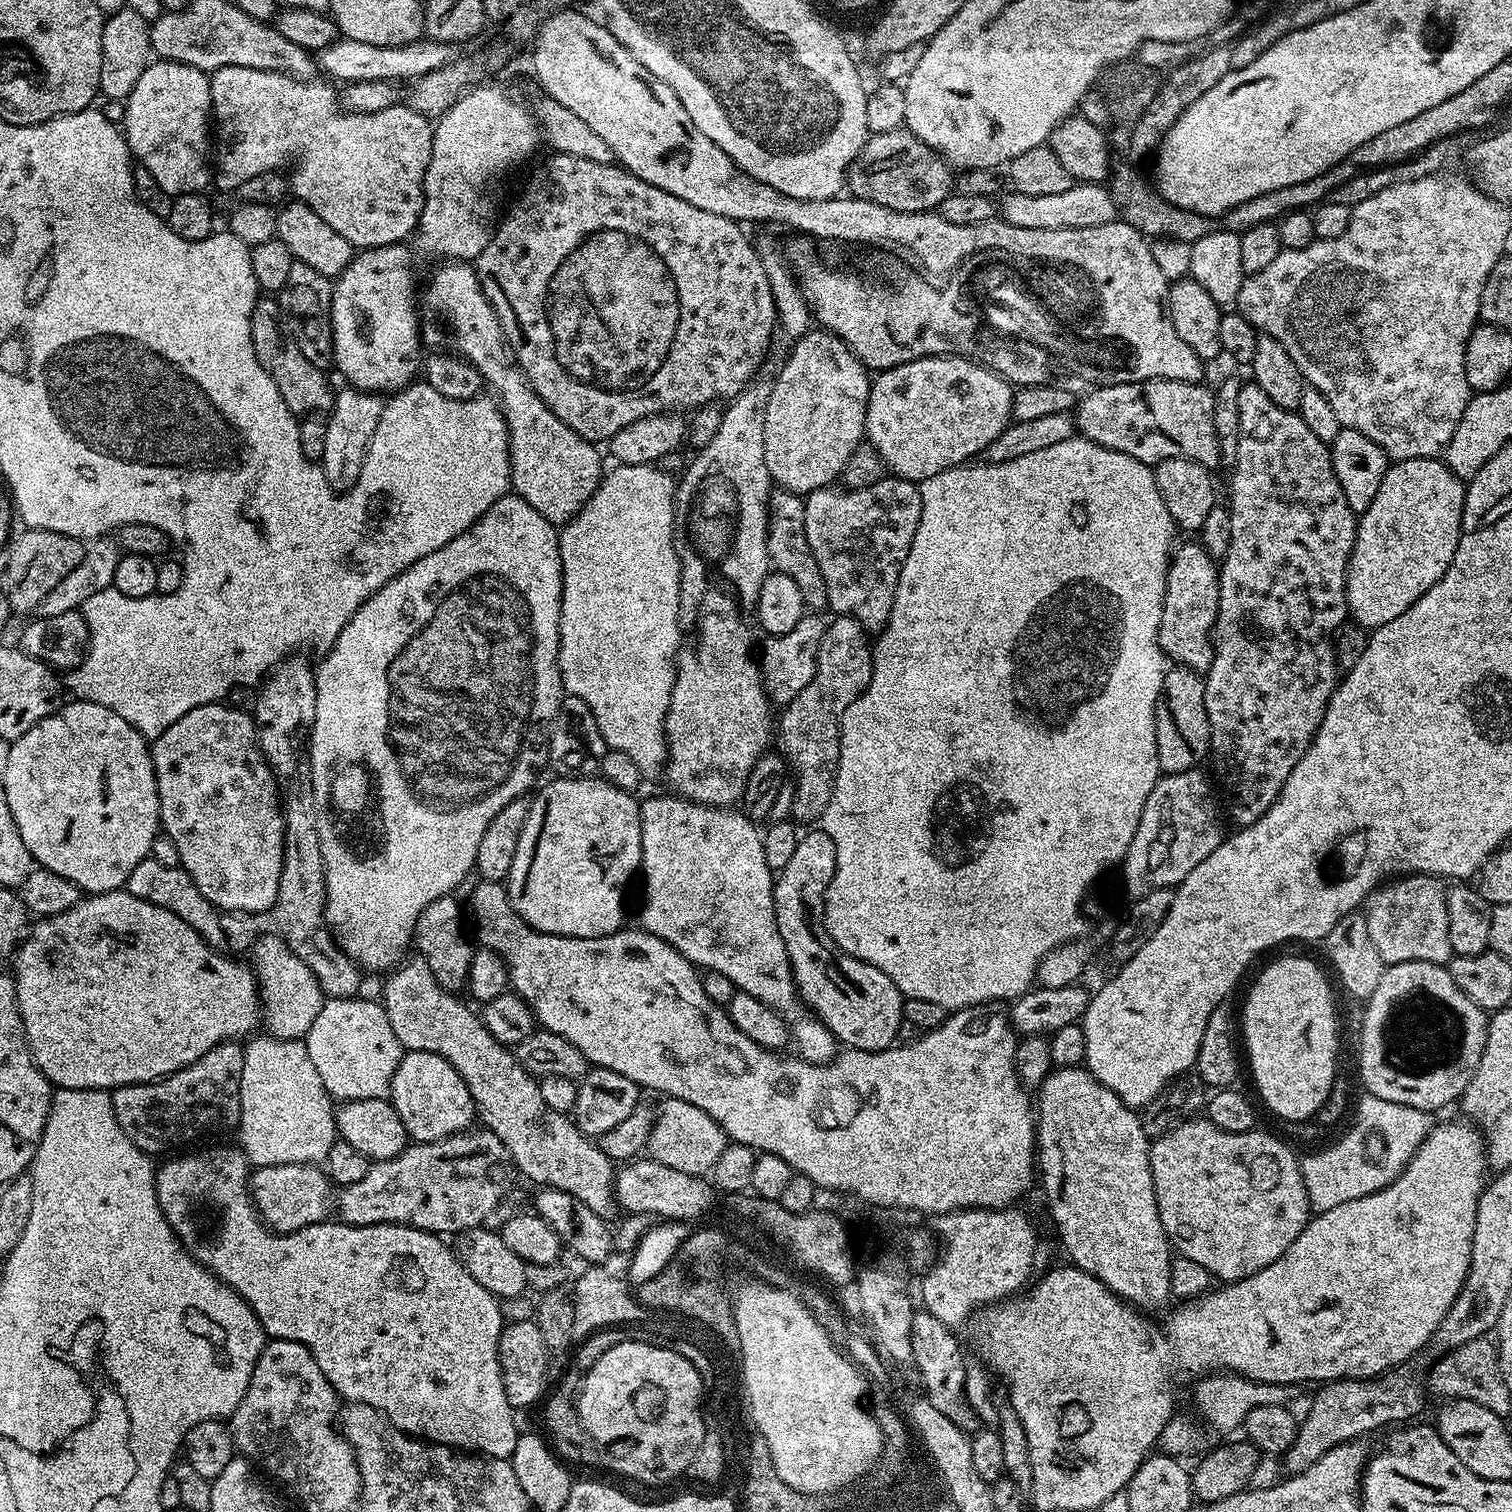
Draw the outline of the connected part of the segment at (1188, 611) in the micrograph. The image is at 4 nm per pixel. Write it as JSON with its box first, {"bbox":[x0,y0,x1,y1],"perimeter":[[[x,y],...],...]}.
{"bbox":[1158,542,1220,673],"perimeter":[[[1198,542],[1184,544],[1173,551],[1168,564],[1166,598],[1162,602],[1162,622],[1158,626],[1158,642],[1165,657],[1173,665],[1207,673],[1216,653],[1214,629],[1218,614],[1220,574],[1217,561]]]}

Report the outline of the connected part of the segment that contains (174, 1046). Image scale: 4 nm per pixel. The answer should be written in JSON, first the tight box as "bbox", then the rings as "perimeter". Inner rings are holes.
{"bbox":[14,890,262,1090],"perimeter":[[[117,890],[115,892],[98,892],[95,894],[85,895],[72,906],[70,910],[66,910],[57,916],[45,916],[37,919],[31,925],[30,931],[25,935],[20,947],[14,954],[16,960],[16,972],[14,971],[14,979],[16,982],[16,1001],[18,1002],[18,1010],[22,1014],[22,1026],[26,1030],[26,1038],[28,1045],[32,1051],[34,1062],[38,1066],[38,1070],[42,1070],[42,1074],[46,1074],[46,1078],[57,1089],[61,1088],[103,1088],[111,1090],[113,1088],[121,1088],[127,1084],[151,1084],[154,1080],[163,1080],[165,1076],[173,1076],[178,1070],[182,1070],[186,1066],[190,1066],[194,1062],[198,1062],[198,1058],[202,1058],[202,1054],[206,1054],[210,1050],[214,1050],[214,1046],[225,1042],[236,1042],[241,1038],[247,1037],[255,1024],[259,1025],[262,1020],[262,1009],[260,1007],[260,990],[256,982],[256,973],[251,967],[248,968],[244,964],[239,964],[236,960],[224,956],[223,951],[213,950],[204,939],[198,934],[198,930],[194,930],[194,926],[190,926],[186,922],[182,922],[182,918],[178,918],[178,914],[170,914],[170,910],[162,910],[162,906],[154,906],[150,902],[146,902],[142,898],[138,898],[134,894],[130,894],[127,890]]]}

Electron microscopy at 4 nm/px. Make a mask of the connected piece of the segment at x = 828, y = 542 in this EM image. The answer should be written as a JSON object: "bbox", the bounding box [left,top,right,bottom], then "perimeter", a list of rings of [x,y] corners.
{"bbox":[803,478,922,634],"perimeter":[[[885,478],[874,486],[850,488],[829,486],[807,493],[803,497],[806,514],[806,542],[818,570],[822,570],[822,582],[826,582],[828,608],[842,616],[852,616],[865,632],[879,634],[888,624],[890,610],[894,606],[894,594],[898,590],[898,578],[906,558],[913,552],[916,531],[922,518],[920,489],[911,480]]]}

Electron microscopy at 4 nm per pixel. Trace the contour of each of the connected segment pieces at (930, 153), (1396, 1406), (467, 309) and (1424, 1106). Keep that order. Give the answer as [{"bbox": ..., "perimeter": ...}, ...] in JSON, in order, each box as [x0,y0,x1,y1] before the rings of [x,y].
[{"bbox":[846,126,954,212],"perimeter":[[[906,126],[874,132],[848,167],[846,188],[858,200],[878,202],[899,212],[930,212],[952,195],[954,169],[939,152],[922,142]]]},{"bbox":[1287,1366,1426,1474],"perimeter":[[[1401,1366],[1384,1373],[1383,1376],[1373,1376],[1366,1380],[1334,1380],[1323,1385],[1324,1388],[1312,1400],[1308,1413],[1299,1421],[1296,1429],[1295,1444],[1287,1449],[1288,1472],[1295,1474],[1305,1472],[1322,1454],[1334,1450],[1334,1446],[1347,1444],[1350,1440],[1360,1440],[1367,1432],[1375,1428],[1387,1429],[1389,1426],[1400,1426],[1405,1422],[1412,1422],[1424,1408],[1424,1396],[1426,1397],[1426,1372],[1413,1366]]]},{"bbox":[418,262,600,526],"perimeter":[[[444,262],[432,276],[428,289],[423,289],[418,300],[420,316],[420,339],[429,349],[443,350],[445,353],[459,356],[461,360],[469,360],[480,371],[485,385],[494,393],[500,411],[504,413],[504,421],[508,427],[508,457],[512,463],[511,491],[524,497],[534,510],[538,510],[541,521],[548,520],[552,526],[563,526],[578,515],[600,486],[600,452],[591,440],[583,440],[578,433],[570,430],[566,422],[562,422],[538,398],[538,394],[528,384],[524,373],[516,367],[516,359],[512,350],[504,340],[504,331],[498,322],[498,314],[493,310],[492,303],[482,294],[480,283],[476,277],[476,269],[468,262]]]},{"bbox":[1360,962,1489,1113],"perimeter":[[[1402,962],[1401,964],[1389,964],[1384,969],[1382,978],[1378,982],[1378,990],[1366,1002],[1368,1008],[1364,1012],[1364,1025],[1360,1028],[1360,1076],[1364,1079],[1367,1095],[1377,1096],[1386,1102],[1398,1102],[1402,1106],[1410,1106],[1414,1110],[1439,1113],[1439,1108],[1447,1104],[1455,1105],[1463,1096],[1466,1086],[1470,1086],[1470,1078],[1474,1078],[1474,1070],[1478,1070],[1478,1062],[1482,1062],[1482,1050],[1486,1050],[1486,1038],[1488,1037],[1489,1013],[1483,1012],[1458,986],[1454,986],[1454,978],[1450,978],[1447,967],[1442,964],[1430,962]]]}]

